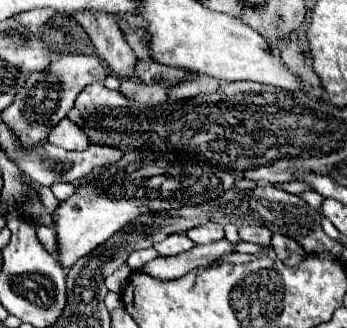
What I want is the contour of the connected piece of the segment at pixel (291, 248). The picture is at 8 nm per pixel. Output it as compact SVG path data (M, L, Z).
M274 234L272 236L272 248L278 256L278 260L282 260L286 266L298 266L306 252L300 248L300 244L288 236L282 236L282 234Z

